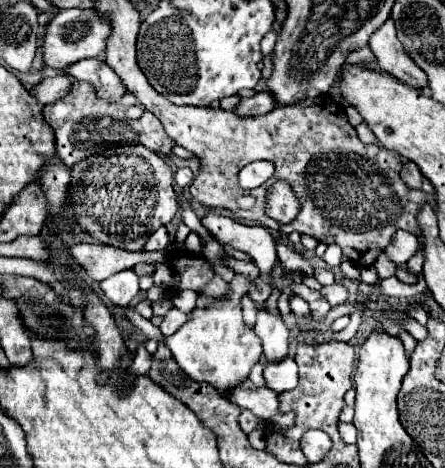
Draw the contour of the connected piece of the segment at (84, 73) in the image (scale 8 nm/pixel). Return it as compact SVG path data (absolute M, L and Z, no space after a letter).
M101 59L77 61L67 69L67 73L77 81L89 81L97 89L97 97L103 101L119 101L127 93L117 73L113 73L113 69L109 69L109 65Z

